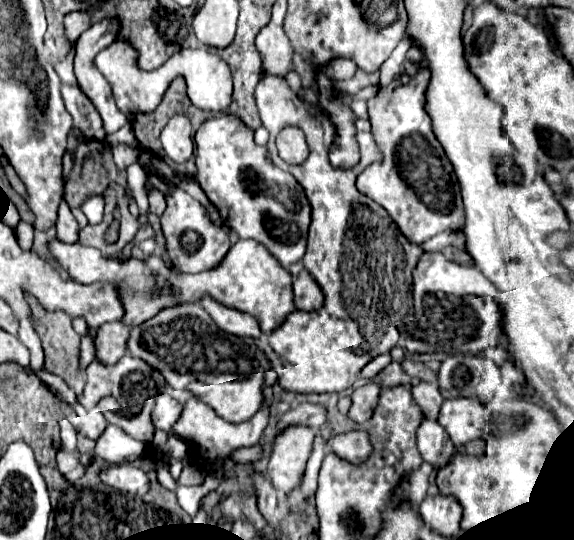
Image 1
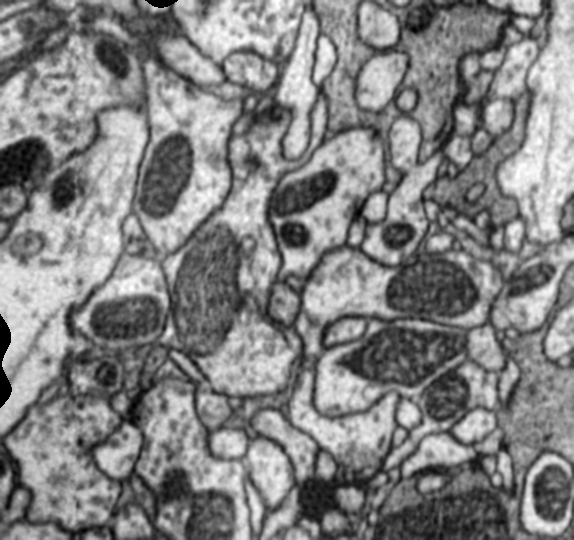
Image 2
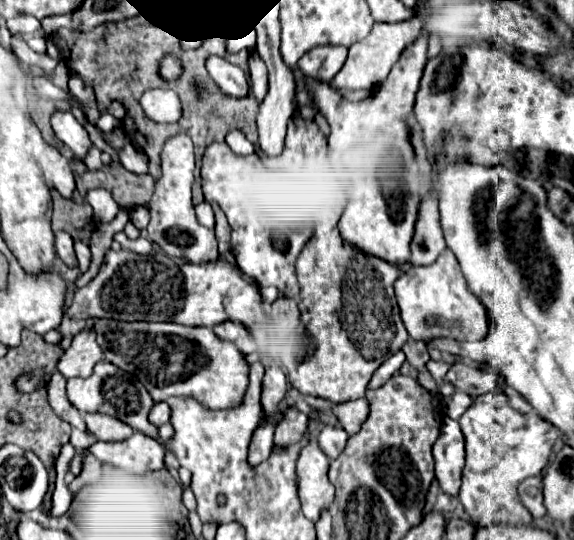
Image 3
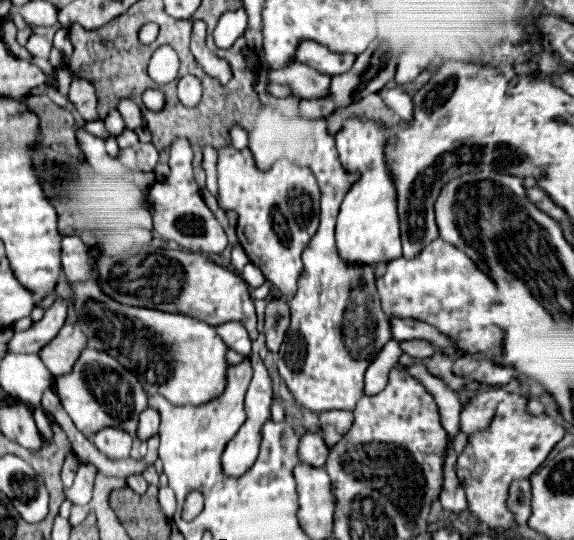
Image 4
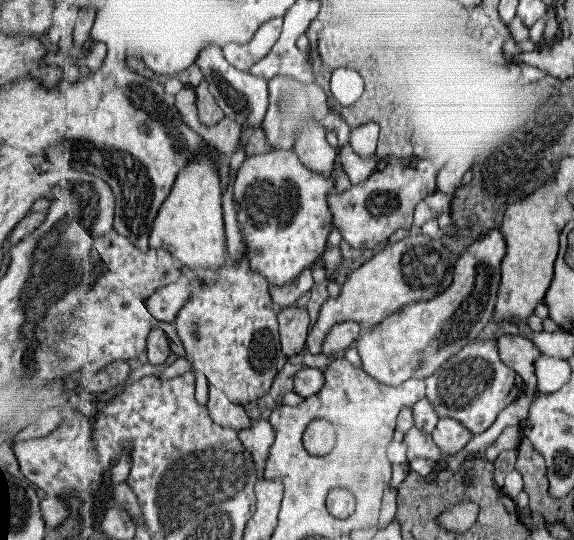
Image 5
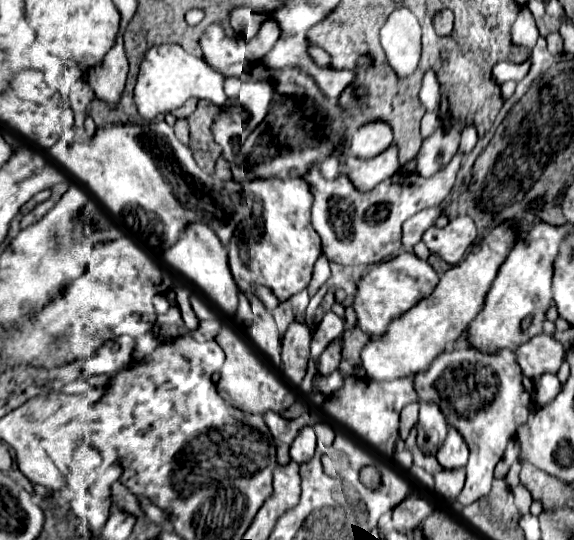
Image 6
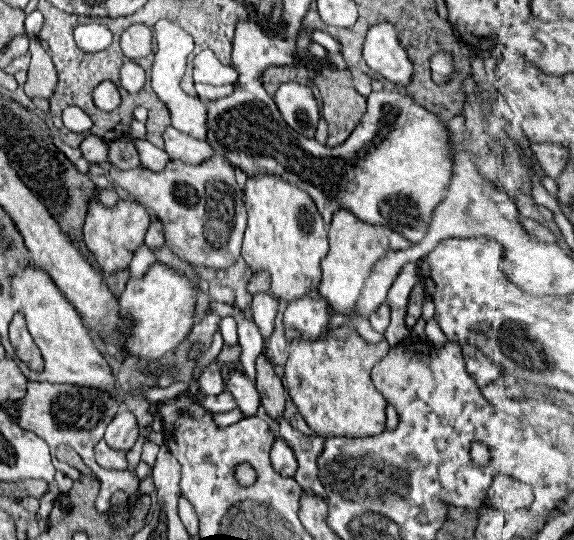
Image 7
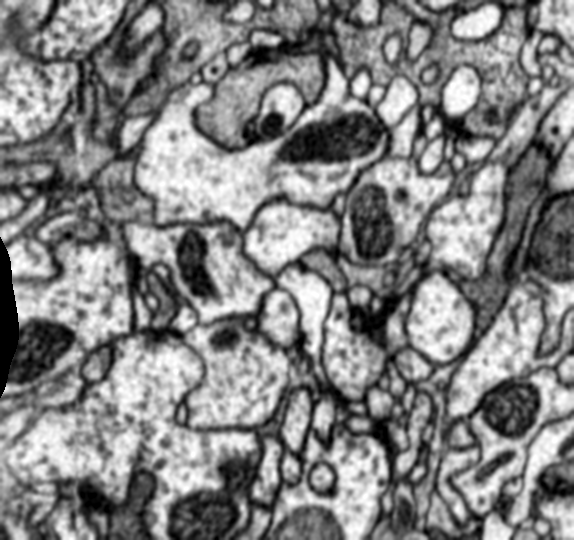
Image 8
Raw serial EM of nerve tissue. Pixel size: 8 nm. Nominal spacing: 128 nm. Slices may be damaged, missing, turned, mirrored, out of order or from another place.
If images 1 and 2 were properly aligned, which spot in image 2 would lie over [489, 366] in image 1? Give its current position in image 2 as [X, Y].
[74, 364]

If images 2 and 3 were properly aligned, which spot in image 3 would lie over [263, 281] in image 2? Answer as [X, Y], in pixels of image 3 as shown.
[310, 286]

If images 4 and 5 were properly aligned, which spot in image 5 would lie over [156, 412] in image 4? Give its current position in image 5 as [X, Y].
[408, 401]

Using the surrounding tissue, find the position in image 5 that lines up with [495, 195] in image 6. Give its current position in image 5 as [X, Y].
[501, 182]

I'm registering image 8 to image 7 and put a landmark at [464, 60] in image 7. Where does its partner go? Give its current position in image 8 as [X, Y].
[110, 59]

